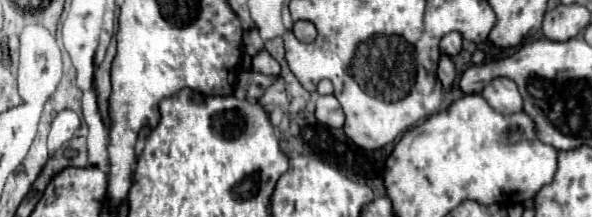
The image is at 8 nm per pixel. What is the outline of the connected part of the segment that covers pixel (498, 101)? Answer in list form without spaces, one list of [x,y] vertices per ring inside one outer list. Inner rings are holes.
[[[506,77],[492,79],[484,89],[484,99],[500,113],[514,113],[522,109],[522,97],[514,81]]]

